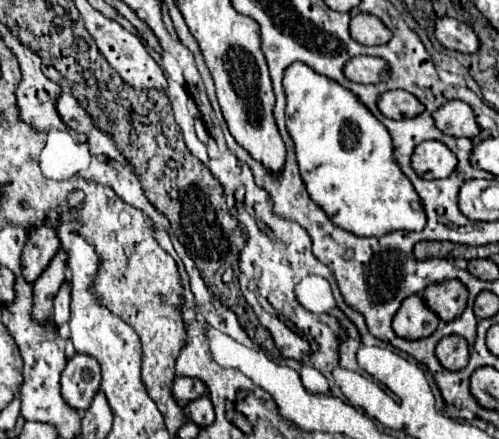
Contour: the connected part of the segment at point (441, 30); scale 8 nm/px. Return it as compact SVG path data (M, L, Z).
M440 17L434 23L434 35L446 49L460 51L460 53L474 53L478 49L476 33L458 19Z

